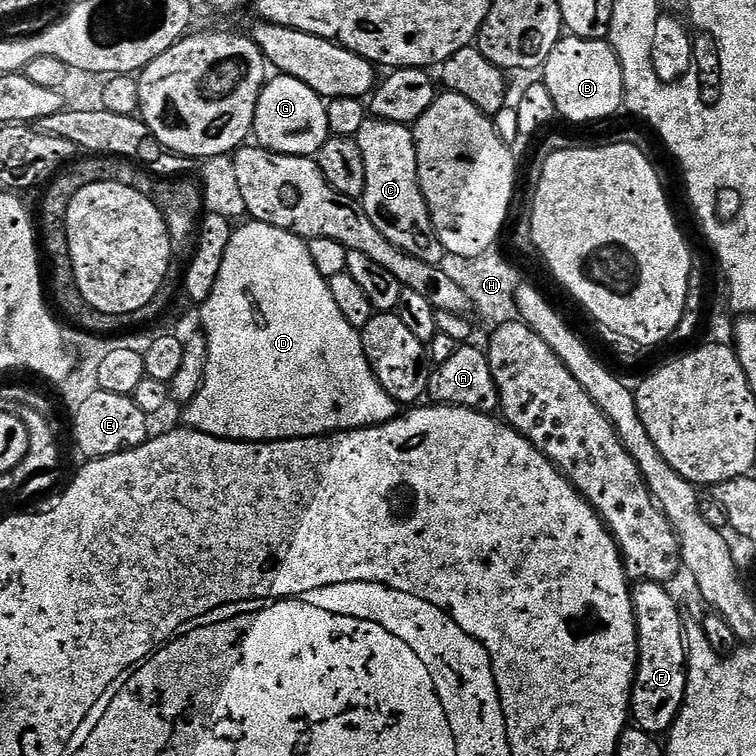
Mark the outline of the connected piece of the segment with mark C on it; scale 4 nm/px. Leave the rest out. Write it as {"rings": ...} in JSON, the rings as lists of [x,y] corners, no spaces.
{"rings":[[[369,118],[362,122],[362,130],[358,130],[354,138],[358,142],[358,150],[362,150],[362,159],[366,161],[366,190],[362,203],[370,222],[378,226],[378,234],[394,242],[394,246],[407,256],[439,264],[446,253],[420,189],[413,129],[406,124]]]}

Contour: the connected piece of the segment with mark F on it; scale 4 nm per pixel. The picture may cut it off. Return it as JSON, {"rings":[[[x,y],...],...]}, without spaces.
{"rings":[[[653,580],[639,581],[632,588],[632,605],[636,615],[638,630],[638,662],[636,677],[632,683],[631,719],[635,727],[646,730],[650,735],[660,738],[671,732],[674,722],[684,705],[686,698],[686,682],[688,681],[688,641],[684,638],[685,613],[680,613],[674,597],[663,584],[655,584]]]}

